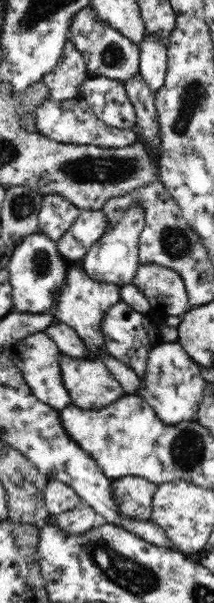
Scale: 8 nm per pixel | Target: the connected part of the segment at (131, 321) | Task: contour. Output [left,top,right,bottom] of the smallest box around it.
[101,302,157,379]

